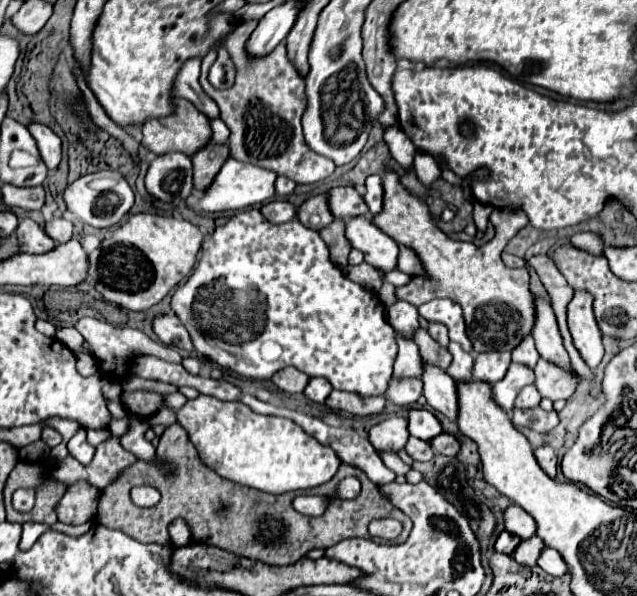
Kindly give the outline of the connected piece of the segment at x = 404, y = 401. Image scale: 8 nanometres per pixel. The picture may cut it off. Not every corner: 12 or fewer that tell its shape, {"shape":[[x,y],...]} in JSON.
{"shape":[[391,378],[385,400],[397,406],[417,402],[419,378]]}

